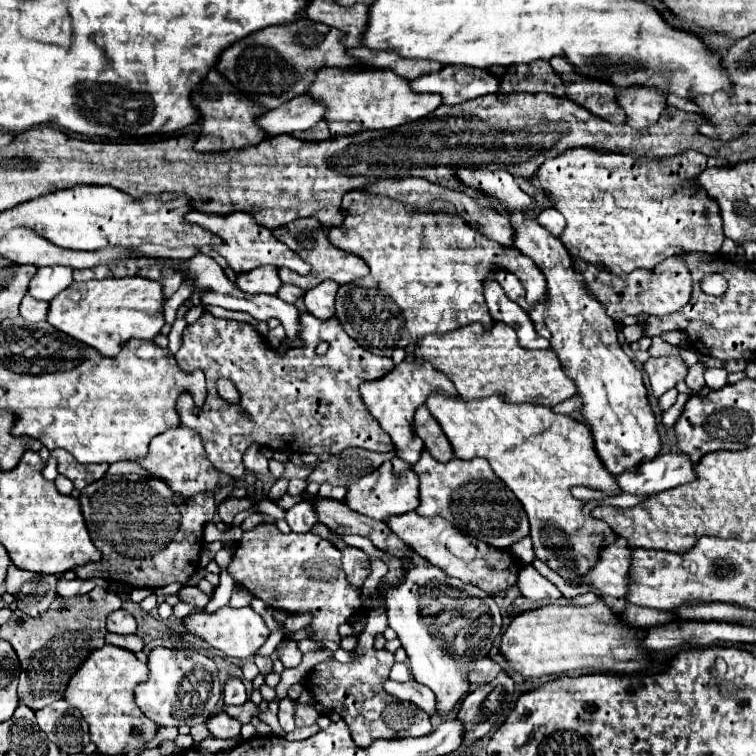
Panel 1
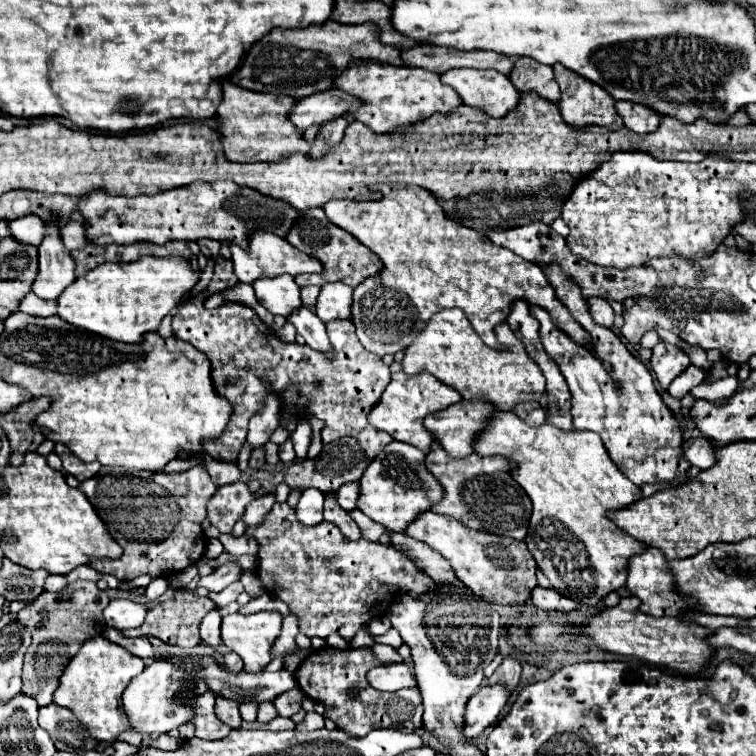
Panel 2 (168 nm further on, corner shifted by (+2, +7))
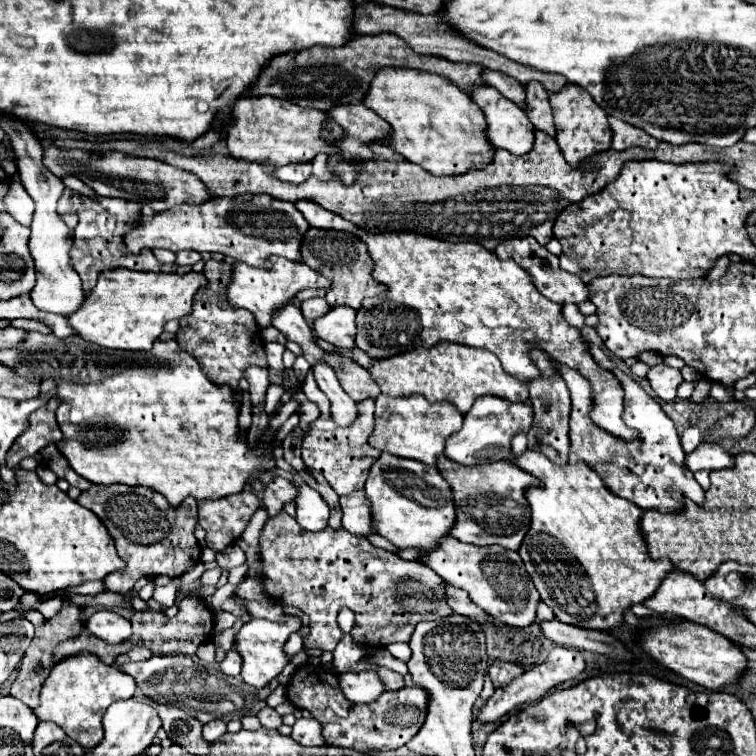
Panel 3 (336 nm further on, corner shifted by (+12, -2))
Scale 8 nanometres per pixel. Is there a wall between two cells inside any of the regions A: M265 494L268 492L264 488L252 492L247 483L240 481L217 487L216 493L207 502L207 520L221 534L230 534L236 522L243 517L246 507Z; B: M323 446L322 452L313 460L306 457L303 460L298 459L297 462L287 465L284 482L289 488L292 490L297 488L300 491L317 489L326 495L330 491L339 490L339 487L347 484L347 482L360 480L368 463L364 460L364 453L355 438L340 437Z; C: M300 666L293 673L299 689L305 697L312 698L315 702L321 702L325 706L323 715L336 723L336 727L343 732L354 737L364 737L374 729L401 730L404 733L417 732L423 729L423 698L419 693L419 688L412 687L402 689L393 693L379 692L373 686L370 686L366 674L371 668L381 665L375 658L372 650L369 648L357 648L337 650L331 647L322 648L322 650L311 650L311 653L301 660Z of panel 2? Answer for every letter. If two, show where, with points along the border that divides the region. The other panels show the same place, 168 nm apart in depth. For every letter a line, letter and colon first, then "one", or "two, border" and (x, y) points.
A: one
B: one
C: one

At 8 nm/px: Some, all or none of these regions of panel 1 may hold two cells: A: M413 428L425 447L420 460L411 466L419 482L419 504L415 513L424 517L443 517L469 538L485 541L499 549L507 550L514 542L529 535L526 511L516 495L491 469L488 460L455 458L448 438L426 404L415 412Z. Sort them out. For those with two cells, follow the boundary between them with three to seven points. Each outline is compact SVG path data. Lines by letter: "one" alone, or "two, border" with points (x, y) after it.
A: two, border (425, 447), (437, 460), (442, 462), (454, 458)

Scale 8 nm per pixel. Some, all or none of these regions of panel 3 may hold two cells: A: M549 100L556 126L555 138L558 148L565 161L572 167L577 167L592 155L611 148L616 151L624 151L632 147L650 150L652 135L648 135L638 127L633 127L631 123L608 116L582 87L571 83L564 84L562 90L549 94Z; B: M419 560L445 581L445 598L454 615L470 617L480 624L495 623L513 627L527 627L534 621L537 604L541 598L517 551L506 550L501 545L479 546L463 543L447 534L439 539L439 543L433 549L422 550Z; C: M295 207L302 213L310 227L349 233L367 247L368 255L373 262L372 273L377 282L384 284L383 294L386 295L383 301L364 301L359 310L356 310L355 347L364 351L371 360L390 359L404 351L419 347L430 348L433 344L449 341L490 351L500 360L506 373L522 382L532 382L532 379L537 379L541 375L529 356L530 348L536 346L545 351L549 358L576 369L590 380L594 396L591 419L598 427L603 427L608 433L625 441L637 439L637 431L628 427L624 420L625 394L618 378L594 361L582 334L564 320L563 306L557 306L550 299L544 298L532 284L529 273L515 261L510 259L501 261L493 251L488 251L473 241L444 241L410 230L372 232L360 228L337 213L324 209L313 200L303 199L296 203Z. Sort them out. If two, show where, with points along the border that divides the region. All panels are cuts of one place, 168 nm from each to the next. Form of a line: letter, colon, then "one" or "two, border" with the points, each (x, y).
A: two, border (609, 116), (607, 120), (612, 133), (611, 147)
B: two, border (445, 582), (450, 582), (461, 588), (494, 622)
C: one

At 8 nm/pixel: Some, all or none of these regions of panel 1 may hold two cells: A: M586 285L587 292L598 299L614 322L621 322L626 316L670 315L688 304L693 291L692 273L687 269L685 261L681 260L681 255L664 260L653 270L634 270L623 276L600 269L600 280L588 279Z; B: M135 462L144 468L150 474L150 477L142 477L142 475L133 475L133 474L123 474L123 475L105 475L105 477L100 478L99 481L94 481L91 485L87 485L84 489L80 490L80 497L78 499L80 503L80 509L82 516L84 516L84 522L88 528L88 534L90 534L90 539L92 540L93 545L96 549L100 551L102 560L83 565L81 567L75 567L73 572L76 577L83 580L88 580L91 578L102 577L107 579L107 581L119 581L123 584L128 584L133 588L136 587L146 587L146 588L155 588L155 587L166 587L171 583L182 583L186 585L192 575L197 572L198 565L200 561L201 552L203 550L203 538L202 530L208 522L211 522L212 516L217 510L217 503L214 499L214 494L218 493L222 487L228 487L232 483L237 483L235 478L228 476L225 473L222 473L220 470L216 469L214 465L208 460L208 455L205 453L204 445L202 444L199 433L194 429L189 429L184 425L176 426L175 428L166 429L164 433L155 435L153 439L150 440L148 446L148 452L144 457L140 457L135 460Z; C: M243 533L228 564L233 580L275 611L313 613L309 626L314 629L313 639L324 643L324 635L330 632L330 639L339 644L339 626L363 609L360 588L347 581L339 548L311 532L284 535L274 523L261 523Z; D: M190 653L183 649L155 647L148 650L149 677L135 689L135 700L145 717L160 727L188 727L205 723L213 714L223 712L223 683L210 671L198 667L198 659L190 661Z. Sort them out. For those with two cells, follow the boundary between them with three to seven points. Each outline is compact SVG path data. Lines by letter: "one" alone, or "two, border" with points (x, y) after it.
A: one
B: two, border (150, 477), (159, 478), (183, 499), (188, 499), (202, 492), (213, 494)
C: one
D: one

